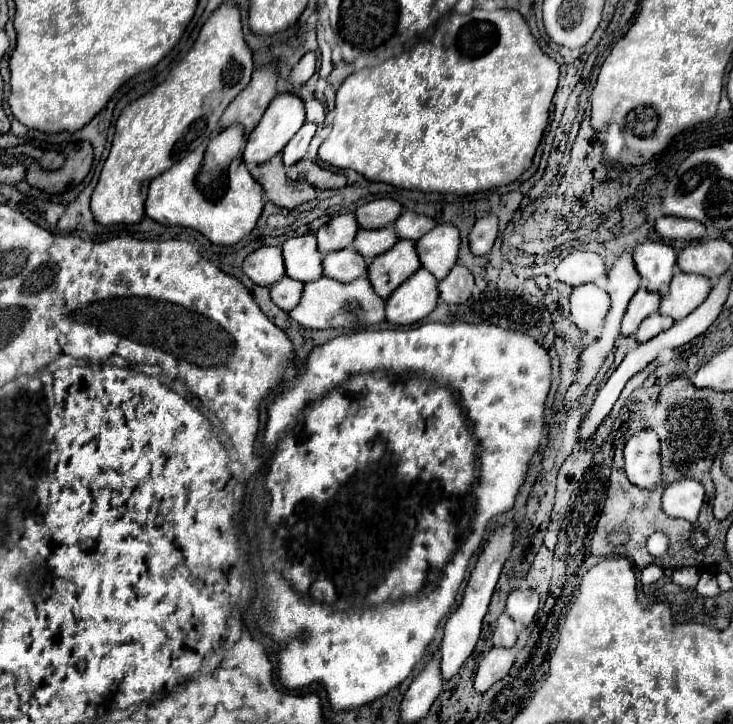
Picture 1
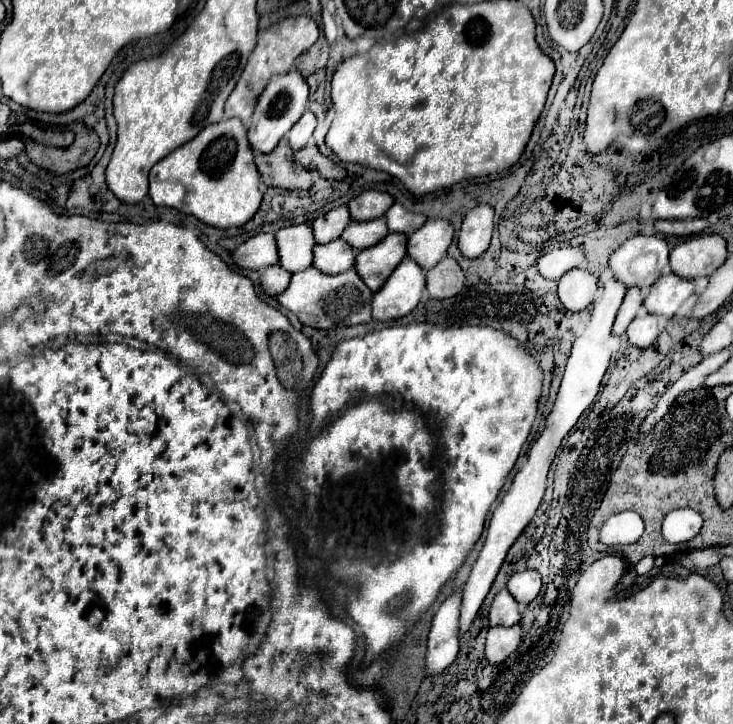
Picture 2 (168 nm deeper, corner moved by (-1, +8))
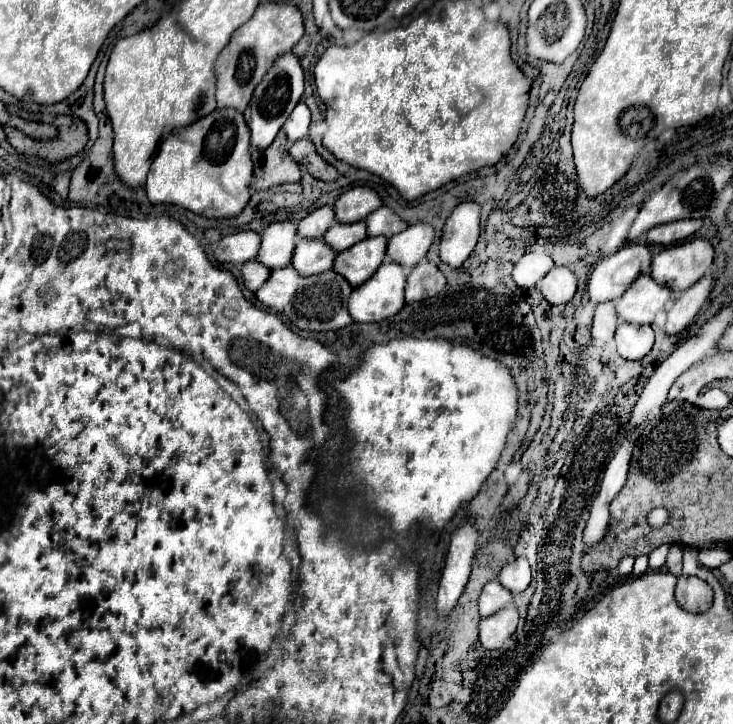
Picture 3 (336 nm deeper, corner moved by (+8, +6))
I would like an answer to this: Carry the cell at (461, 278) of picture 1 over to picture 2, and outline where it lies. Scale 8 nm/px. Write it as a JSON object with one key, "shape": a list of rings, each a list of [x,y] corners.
{"shape":[[[445,257],[431,271],[427,271],[427,291],[435,299],[453,297],[463,289],[463,285],[465,285],[463,269],[451,257]]]}

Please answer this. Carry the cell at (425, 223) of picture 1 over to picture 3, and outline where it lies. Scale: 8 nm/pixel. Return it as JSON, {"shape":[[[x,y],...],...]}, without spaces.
{"shape":[[[380,207],[366,217],[366,227],[368,227],[370,237],[376,237],[376,235],[392,237],[392,235],[404,231],[408,227],[408,223],[404,223],[390,207]]]}

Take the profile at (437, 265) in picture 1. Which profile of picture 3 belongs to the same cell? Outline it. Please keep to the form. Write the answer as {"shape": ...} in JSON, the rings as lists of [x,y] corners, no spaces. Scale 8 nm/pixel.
{"shape":[[[426,223],[410,225],[402,233],[388,239],[386,255],[394,263],[398,263],[406,269],[412,269],[414,265],[418,265],[420,259],[426,257],[430,245],[434,243],[434,235],[436,235],[434,229]]]}

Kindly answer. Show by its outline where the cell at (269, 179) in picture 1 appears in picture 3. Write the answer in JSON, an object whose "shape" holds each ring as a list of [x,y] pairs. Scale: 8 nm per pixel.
{"shape":[[[280,131],[274,143],[268,149],[252,151],[254,161],[254,179],[252,189],[262,191],[282,183],[300,181],[300,167],[288,153],[286,133]]]}

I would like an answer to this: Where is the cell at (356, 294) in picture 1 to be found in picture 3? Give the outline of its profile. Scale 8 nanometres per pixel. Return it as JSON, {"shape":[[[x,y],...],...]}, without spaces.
{"shape":[[[286,265],[282,269],[270,271],[266,283],[256,291],[256,299],[266,307],[286,315],[296,327],[304,331],[330,331],[342,329],[352,323],[352,317],[346,309],[350,293],[352,293],[350,283],[332,269],[326,273],[302,277],[300,273],[296,273],[292,265]]]}

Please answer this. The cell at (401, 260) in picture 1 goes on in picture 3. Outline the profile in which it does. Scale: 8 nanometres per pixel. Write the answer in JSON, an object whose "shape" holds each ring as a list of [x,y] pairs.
{"shape":[[[366,237],[350,249],[342,251],[334,259],[334,271],[346,277],[352,287],[360,287],[386,257],[386,237]]]}

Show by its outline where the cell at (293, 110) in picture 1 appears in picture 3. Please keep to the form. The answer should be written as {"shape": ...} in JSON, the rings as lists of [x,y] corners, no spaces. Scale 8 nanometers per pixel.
{"shape":[[[290,51],[282,57],[278,57],[278,61],[274,61],[274,65],[268,69],[266,77],[256,87],[252,101],[244,111],[246,123],[248,123],[250,133],[252,133],[252,145],[256,149],[266,149],[274,141],[276,133],[280,131],[280,127],[284,125],[284,121],[288,119],[292,109],[300,101],[302,91],[304,91],[304,71],[302,71],[300,59]]]}

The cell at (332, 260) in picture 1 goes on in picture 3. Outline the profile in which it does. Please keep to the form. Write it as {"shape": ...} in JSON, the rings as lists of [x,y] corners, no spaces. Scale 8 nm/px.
{"shape":[[[300,239],[292,255],[292,267],[300,275],[318,275],[332,269],[336,253],[322,239]]]}

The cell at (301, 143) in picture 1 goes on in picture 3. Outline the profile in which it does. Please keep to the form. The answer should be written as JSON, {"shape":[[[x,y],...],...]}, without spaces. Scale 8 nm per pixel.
{"shape":[[[300,101],[296,105],[296,109],[292,111],[292,115],[286,119],[284,123],[284,131],[288,135],[288,141],[298,141],[304,139],[308,135],[308,127],[310,127],[310,109]]]}

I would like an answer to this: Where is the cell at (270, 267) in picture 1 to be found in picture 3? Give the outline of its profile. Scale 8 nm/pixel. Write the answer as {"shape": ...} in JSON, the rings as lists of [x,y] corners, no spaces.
{"shape":[[[240,231],[218,241],[214,257],[222,263],[246,263],[256,259],[260,249],[260,235],[256,231]]]}

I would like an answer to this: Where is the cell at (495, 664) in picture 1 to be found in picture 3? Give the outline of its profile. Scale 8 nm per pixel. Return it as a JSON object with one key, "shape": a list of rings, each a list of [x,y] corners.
{"shape":[[[514,603],[506,605],[498,613],[480,621],[480,641],[484,649],[500,649],[506,639],[516,631],[518,609]]]}

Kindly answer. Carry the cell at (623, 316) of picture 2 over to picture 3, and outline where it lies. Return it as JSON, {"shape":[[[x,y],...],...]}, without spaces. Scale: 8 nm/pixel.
{"shape":[[[606,301],[596,305],[594,311],[594,323],[592,323],[592,339],[594,343],[608,343],[612,341],[616,331],[616,311],[614,311],[614,301]]]}

